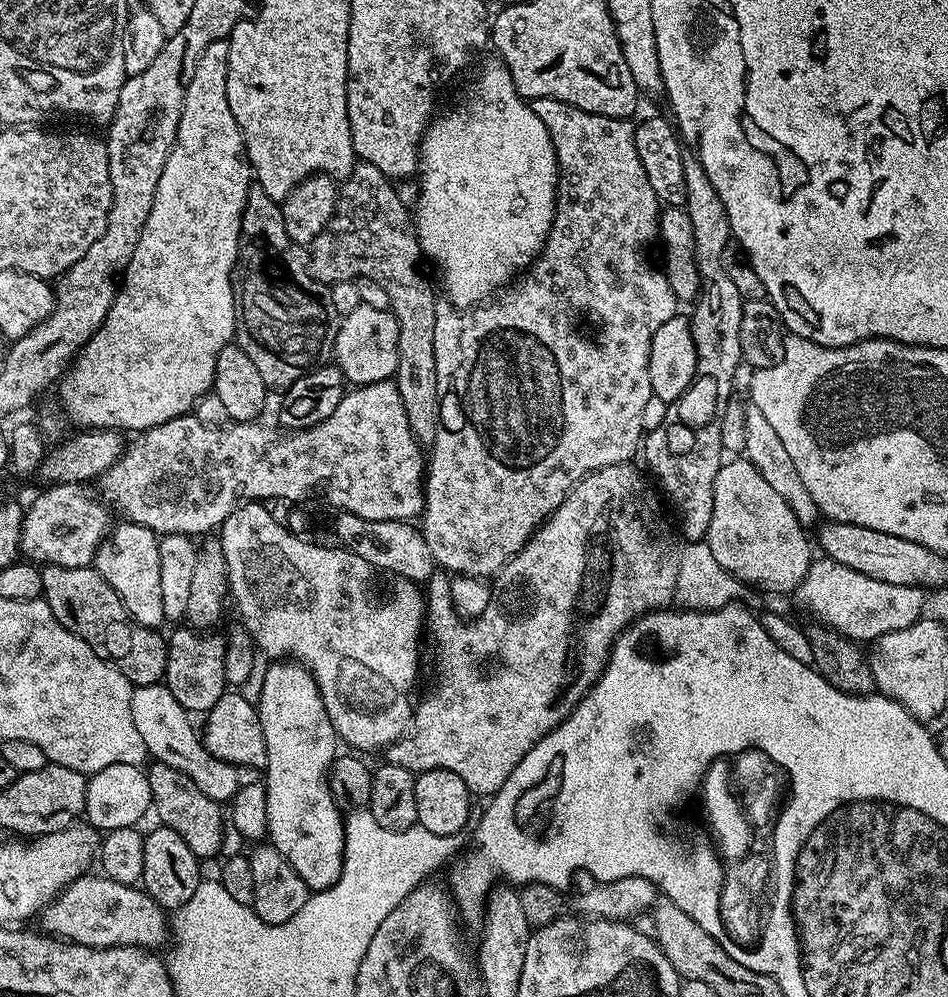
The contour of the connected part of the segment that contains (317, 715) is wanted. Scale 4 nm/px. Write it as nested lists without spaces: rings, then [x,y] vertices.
[[[298,662],[269,665],[258,699],[260,733],[268,756],[268,777],[262,780],[266,787],[267,837],[309,890],[325,892],[334,879],[332,852],[340,854],[344,850],[345,817],[342,812],[340,816],[330,783],[338,737],[312,673],[305,667],[298,670]]]

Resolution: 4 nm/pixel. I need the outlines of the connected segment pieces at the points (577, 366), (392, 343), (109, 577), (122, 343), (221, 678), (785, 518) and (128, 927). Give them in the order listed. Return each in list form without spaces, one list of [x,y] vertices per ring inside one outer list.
[[[534,100],[531,101],[531,106],[538,114],[538,118],[542,118],[542,122],[546,126],[546,130],[552,139],[552,145],[556,151],[556,164],[560,168],[560,182],[556,185],[556,213],[552,219],[550,226],[550,234],[544,243],[544,249],[540,251],[540,255],[536,257],[534,263],[523,273],[522,278],[515,282],[509,283],[507,287],[495,293],[494,298],[489,299],[483,304],[477,304],[475,308],[461,310],[455,308],[447,298],[440,298],[436,301],[436,317],[434,318],[434,358],[436,359],[436,373],[438,374],[438,402],[440,403],[440,421],[438,422],[438,430],[436,437],[432,439],[430,445],[430,455],[426,460],[426,479],[424,482],[424,515],[422,517],[422,531],[426,538],[426,546],[430,546],[432,551],[433,561],[437,565],[443,566],[449,573],[463,574],[465,577],[473,578],[488,578],[500,571],[509,560],[519,551],[525,543],[531,539],[533,533],[541,524],[551,515],[553,511],[560,505],[560,501],[567,495],[569,489],[575,487],[577,483],[589,472],[594,472],[602,467],[618,466],[619,464],[627,464],[633,459],[631,457],[637,455],[638,449],[642,444],[642,437],[645,435],[644,427],[642,426],[642,414],[646,407],[646,402],[650,402],[652,395],[650,384],[650,348],[651,339],[654,334],[658,333],[670,318],[677,315],[678,301],[674,290],[670,290],[670,282],[664,277],[664,269],[659,263],[652,261],[652,244],[657,243],[660,234],[660,214],[662,205],[659,198],[654,194],[654,189],[650,186],[650,182],[646,178],[646,169],[642,167],[642,158],[638,158],[638,146],[634,146],[634,134],[636,133],[636,124],[631,119],[619,120],[618,118],[610,118],[602,114],[590,114],[586,110],[578,110],[569,104],[563,104],[557,100]]]
[[[360,304],[353,313],[341,319],[340,328],[336,332],[335,346],[333,348],[334,360],[345,379],[354,386],[370,385],[374,382],[391,379],[399,371],[400,365],[400,324],[390,310],[382,311]]]
[[[120,522],[113,527],[100,548],[96,551],[94,567],[97,572],[114,586],[122,598],[126,610],[138,622],[147,628],[159,629],[165,623],[162,610],[161,567],[159,565],[159,544],[161,537],[154,530],[141,524]]]
[[[227,40],[210,42],[206,46],[202,58],[198,58],[198,66],[194,70],[194,78],[190,78],[190,86],[186,86],[186,98],[182,106],[182,118],[178,122],[178,134],[174,146],[170,150],[170,158],[166,158],[166,166],[162,166],[162,178],[158,178],[158,190],[154,190],[154,206],[150,206],[150,218],[146,218],[146,226],[142,226],[142,238],[138,238],[138,246],[134,246],[134,254],[124,270],[122,283],[117,287],[116,297],[110,306],[110,314],[102,322],[102,326],[85,342],[84,347],[76,353],[66,375],[59,381],[60,400],[68,411],[68,416],[81,429],[107,428],[119,430],[121,433],[139,434],[148,428],[158,426],[162,422],[170,422],[170,418],[187,416],[204,396],[212,392],[214,366],[218,362],[218,354],[224,347],[233,343],[236,335],[236,293],[234,291],[234,269],[240,259],[242,237],[242,220],[248,191],[252,189],[254,177],[252,166],[248,162],[248,154],[244,151],[244,135],[234,122],[234,114],[230,114],[230,102],[226,99],[226,70],[230,62],[230,50]]]
[[[187,626],[177,627],[173,636],[167,637],[168,661],[163,683],[168,685],[170,694],[178,698],[179,704],[190,714],[207,714],[222,698],[226,691],[226,650],[225,637],[212,636],[211,631],[197,630]]]
[[[732,458],[721,463],[718,474],[714,478],[714,514],[710,514],[710,530],[706,537],[715,561],[724,566],[732,576],[740,582],[749,580],[768,592],[791,593],[800,584],[806,570],[814,559],[814,544],[808,541],[805,525],[794,518],[794,510],[786,506],[786,501],[772,489],[758,474],[758,470],[747,458]]]
[[[85,874],[68,885],[42,913],[45,933],[69,944],[91,948],[134,946],[160,950],[170,940],[170,920],[160,903],[143,887],[109,880],[103,874]]]

